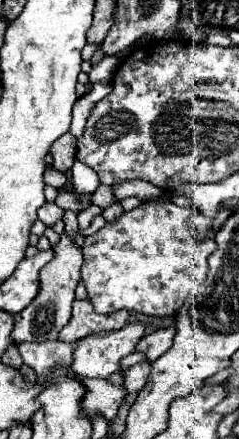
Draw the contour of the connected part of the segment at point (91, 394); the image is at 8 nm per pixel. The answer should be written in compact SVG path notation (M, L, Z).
M115 372L103 380L89 380L89 378L77 378L77 380L85 386L85 396L81 400L81 414L87 420L93 420L93 416L101 414L107 422L111 422L127 396L123 394L123 372Z

